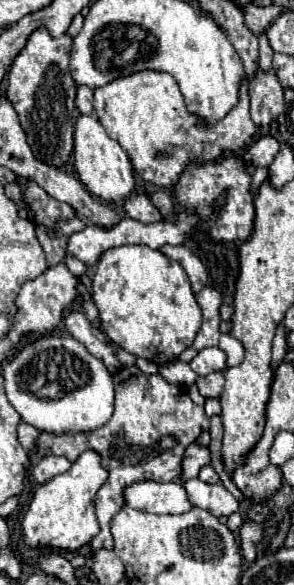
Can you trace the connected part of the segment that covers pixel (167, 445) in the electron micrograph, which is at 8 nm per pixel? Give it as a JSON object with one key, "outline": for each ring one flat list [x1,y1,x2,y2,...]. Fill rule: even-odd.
{"outline":[[133,365,133,367,121,369,113,377,113,381,115,381,115,411,113,411,113,417,103,427,89,431,89,433,63,433,63,435,41,433,39,441,37,441,41,457,43,455,63,455,69,461,75,461,79,457,79,453,83,453,87,449,93,449,93,451,101,453,101,457,103,457,103,467,109,471,109,479,97,491,97,497,95,497,95,513,97,513,101,531,91,541,91,553,97,553,99,549,113,549,113,537,109,531,109,523,111,523,113,515,117,515,121,511,121,507,125,505,123,491,137,481,179,481,181,457,183,457,187,445,195,443,195,439,203,431,209,431,209,417,205,415,205,409,195,405,183,389,165,381,159,373,157,375,145,375],[111,447,117,447,117,451,121,449,123,453,111,453]]}

